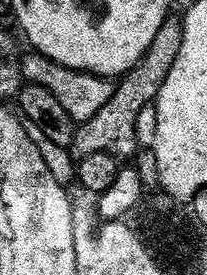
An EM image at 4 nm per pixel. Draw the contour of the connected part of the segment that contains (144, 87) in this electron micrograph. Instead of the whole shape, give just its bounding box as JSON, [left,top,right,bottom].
[72,17,181,157]

